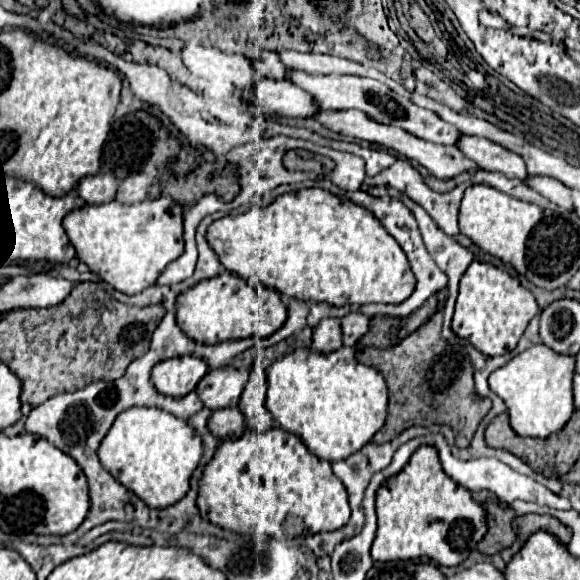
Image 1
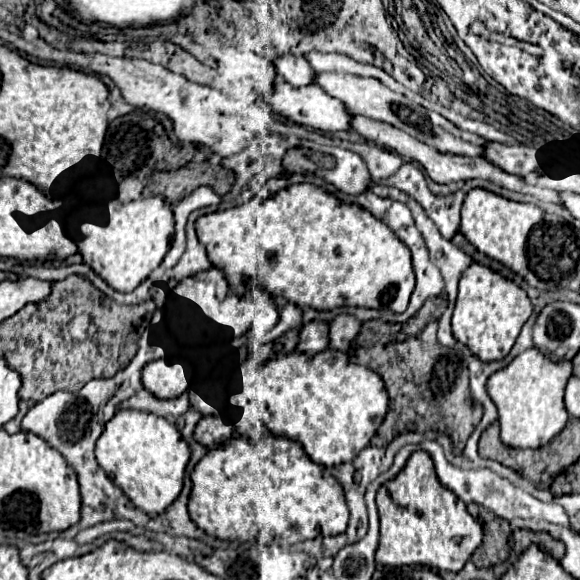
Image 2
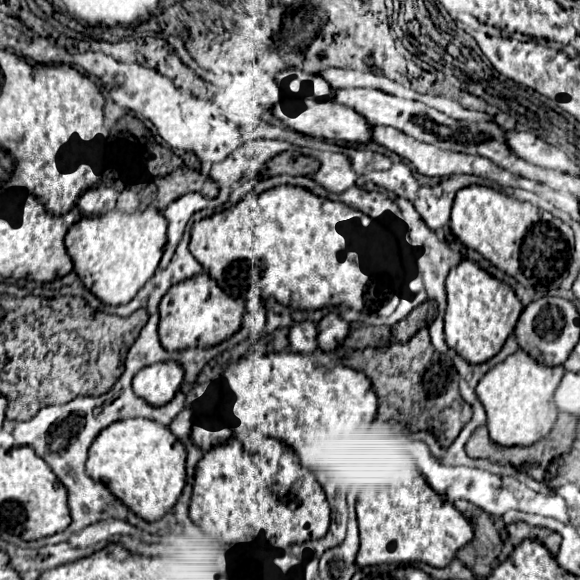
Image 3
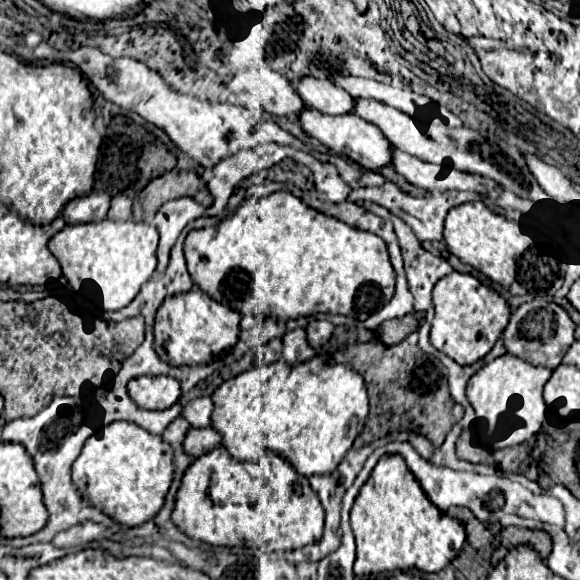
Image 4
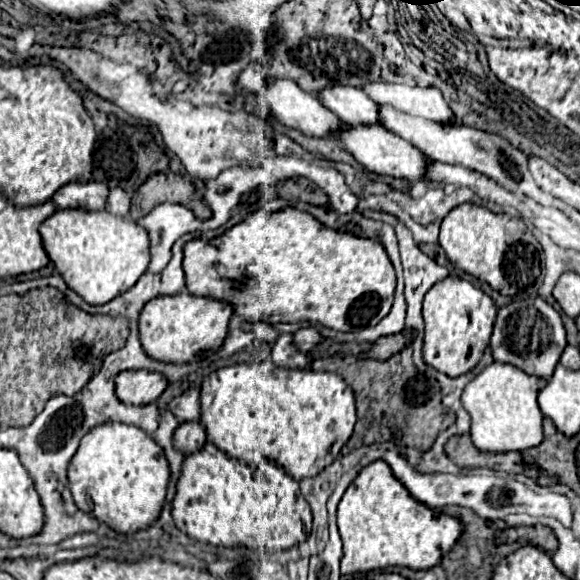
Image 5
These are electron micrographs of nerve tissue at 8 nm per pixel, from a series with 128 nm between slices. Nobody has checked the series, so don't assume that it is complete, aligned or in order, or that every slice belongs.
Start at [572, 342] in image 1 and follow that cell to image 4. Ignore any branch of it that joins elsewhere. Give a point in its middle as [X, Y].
[541, 332]

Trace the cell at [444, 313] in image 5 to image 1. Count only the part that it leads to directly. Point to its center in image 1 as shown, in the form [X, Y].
[493, 311]

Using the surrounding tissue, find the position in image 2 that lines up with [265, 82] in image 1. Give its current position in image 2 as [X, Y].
[273, 76]

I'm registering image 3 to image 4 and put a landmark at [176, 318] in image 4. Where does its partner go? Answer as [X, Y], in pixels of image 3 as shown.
[170, 309]

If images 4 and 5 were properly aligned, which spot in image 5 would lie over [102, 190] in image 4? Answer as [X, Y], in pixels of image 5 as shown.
[101, 177]

